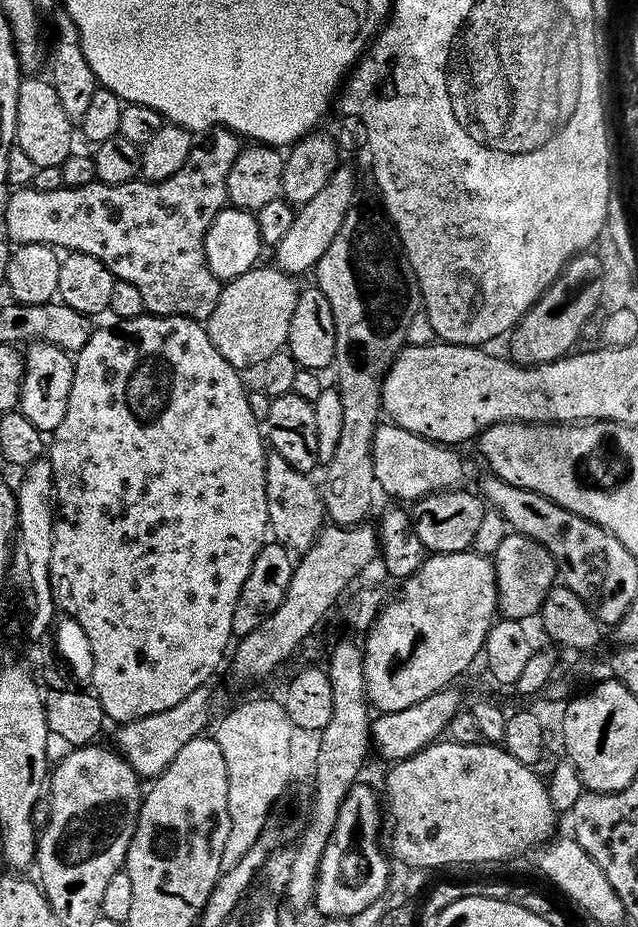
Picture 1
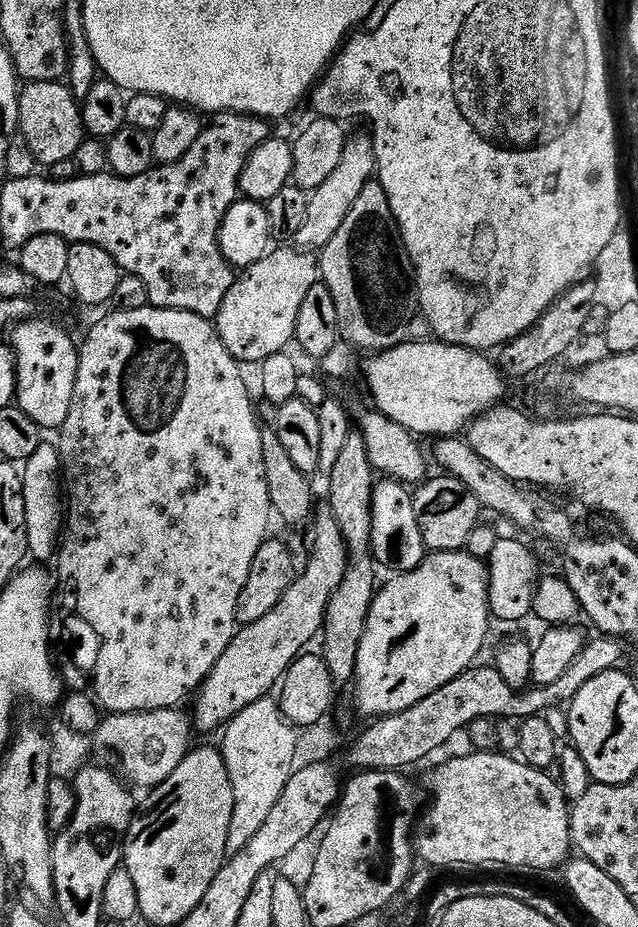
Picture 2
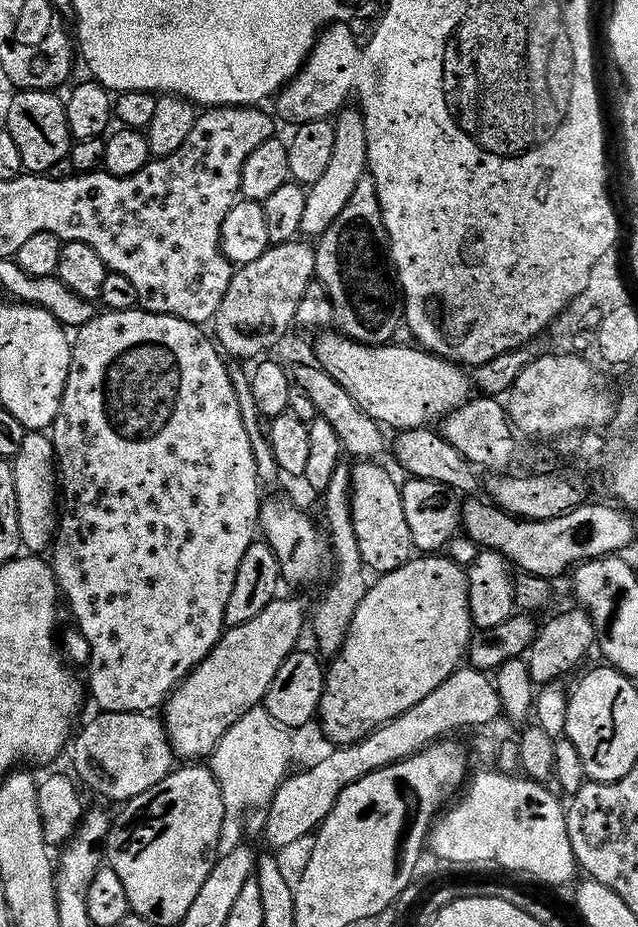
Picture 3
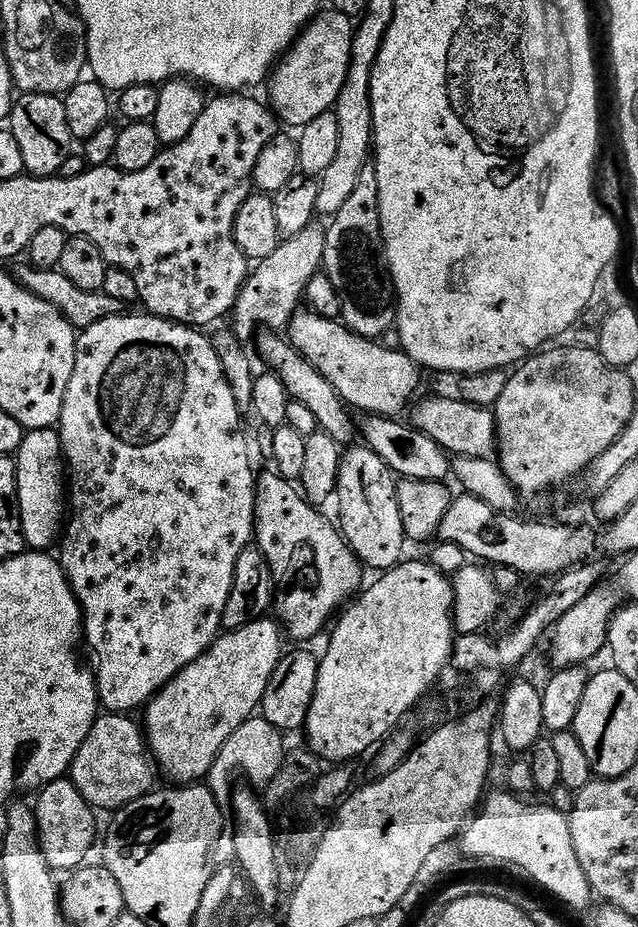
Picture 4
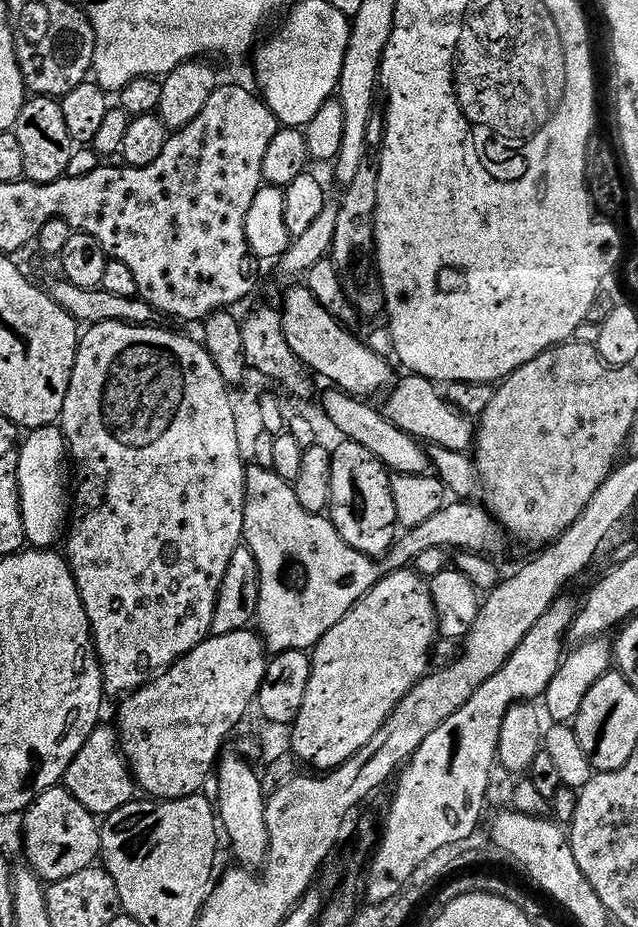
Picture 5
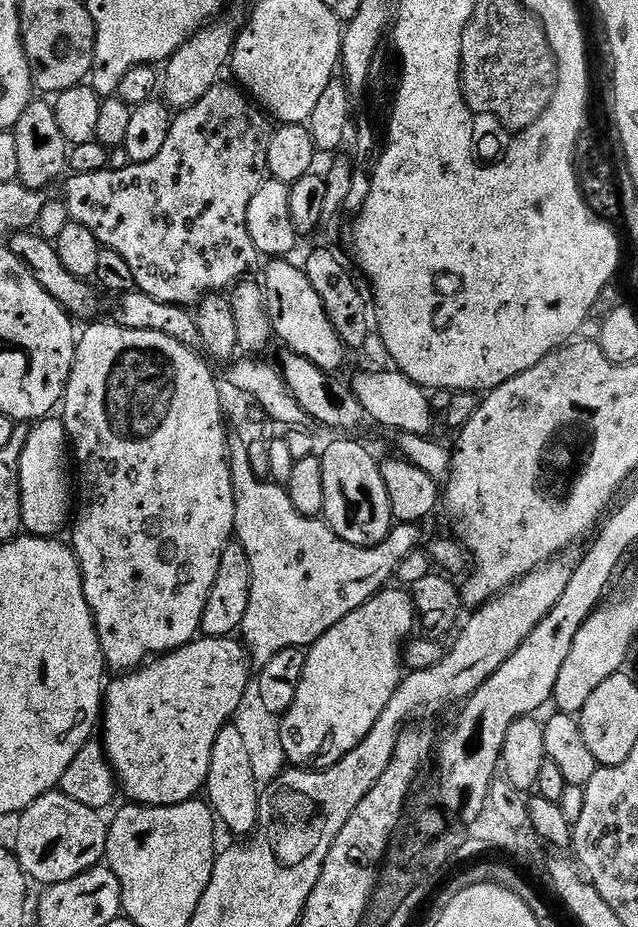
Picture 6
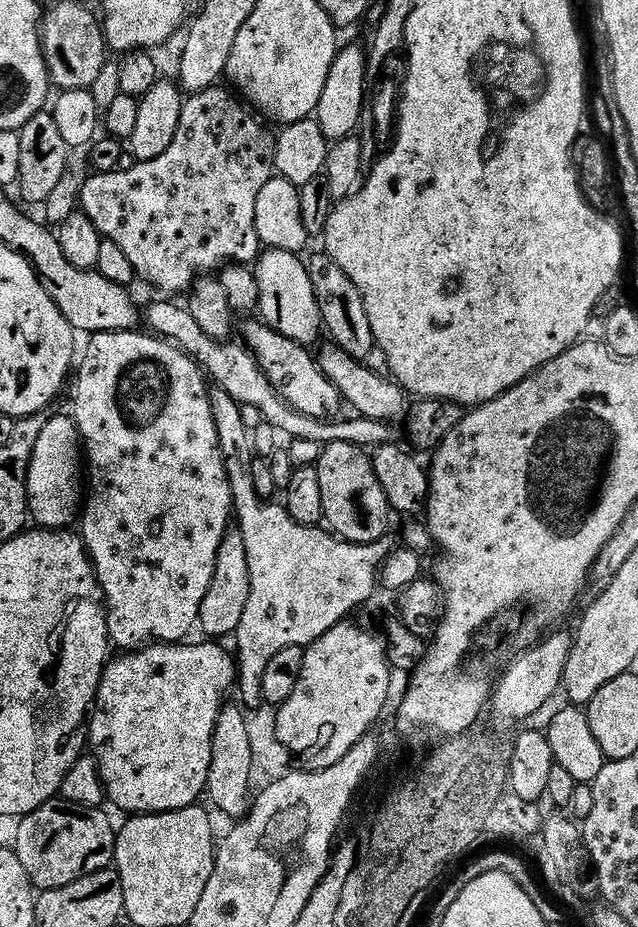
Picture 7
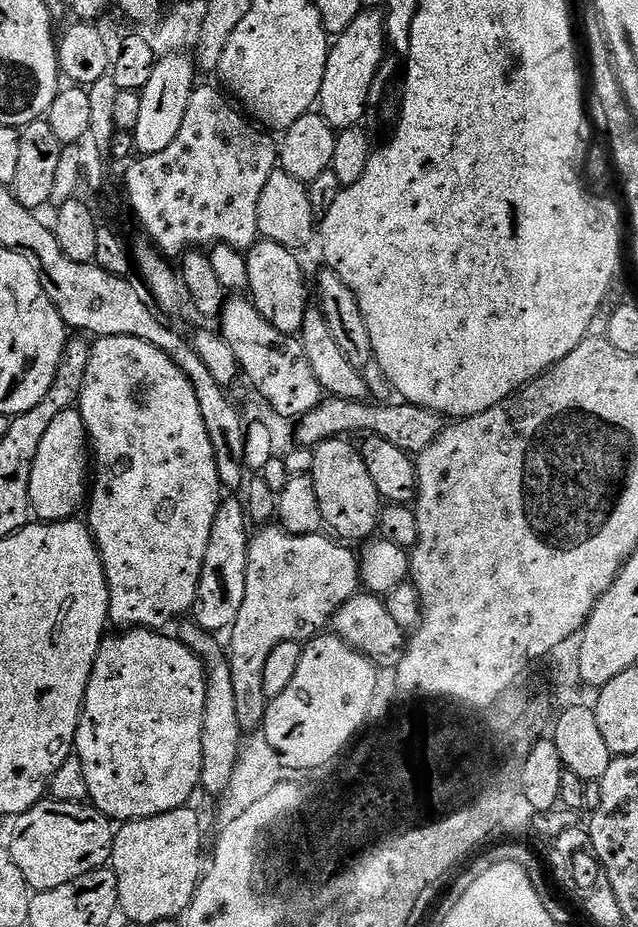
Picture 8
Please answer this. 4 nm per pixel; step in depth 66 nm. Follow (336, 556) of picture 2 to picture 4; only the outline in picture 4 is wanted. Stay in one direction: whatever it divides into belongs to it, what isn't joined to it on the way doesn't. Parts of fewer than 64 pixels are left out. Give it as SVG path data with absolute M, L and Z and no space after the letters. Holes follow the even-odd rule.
M261 618L217 636L201 656L148 701L142 719L148 746L155 767L163 775L165 772L173 785L203 781L226 738L242 722L257 715L266 686L270 686L270 678L286 648L280 641L281 625L268 619Z

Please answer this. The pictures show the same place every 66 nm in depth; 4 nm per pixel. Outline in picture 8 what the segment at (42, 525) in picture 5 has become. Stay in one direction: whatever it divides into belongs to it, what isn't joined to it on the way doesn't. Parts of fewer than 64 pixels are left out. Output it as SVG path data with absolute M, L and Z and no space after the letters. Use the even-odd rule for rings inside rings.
M75 407L62 410L46 430L30 474L32 511L41 521L71 520L85 507L90 492L90 441L82 414Z

